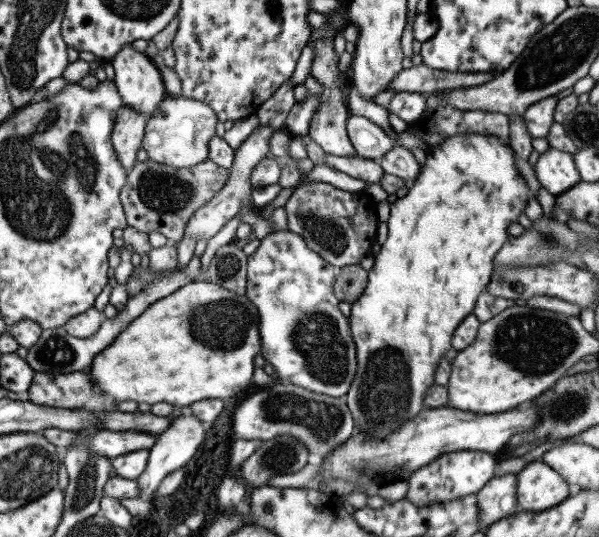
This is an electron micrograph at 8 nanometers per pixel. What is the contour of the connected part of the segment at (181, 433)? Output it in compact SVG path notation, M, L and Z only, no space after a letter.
M192 414L179 415L171 419L171 425L169 425L165 431L159 433L154 441L155 443L148 450L145 469L136 479L139 498L150 500L155 494L156 487L163 477L165 477L167 473L171 473L171 471L181 468L181 465L185 465L192 458L192 455L196 454L196 450L205 437L205 429L207 429L207 424L203 421L199 421L199 419Z

